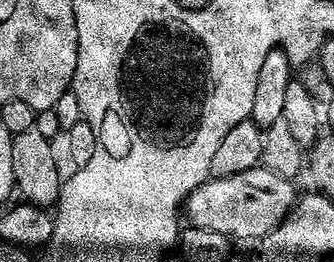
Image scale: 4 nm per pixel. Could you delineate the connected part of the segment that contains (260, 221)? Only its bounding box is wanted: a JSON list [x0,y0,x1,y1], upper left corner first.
[184,167,296,242]

